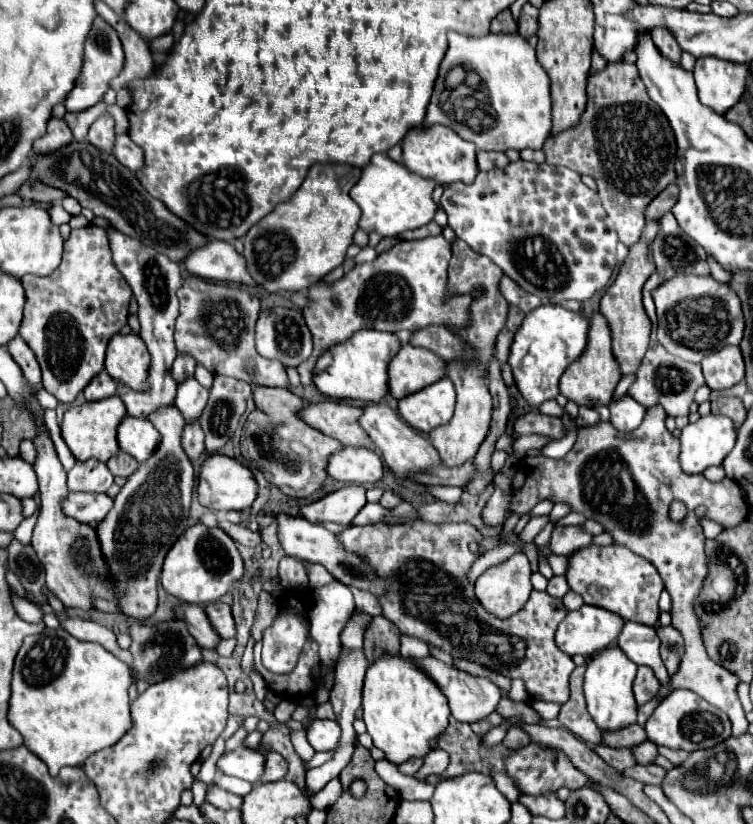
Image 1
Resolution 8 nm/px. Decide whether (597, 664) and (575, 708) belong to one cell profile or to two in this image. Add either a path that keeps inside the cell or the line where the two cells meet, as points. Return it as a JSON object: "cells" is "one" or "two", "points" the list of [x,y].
{"cells":"two","points":[[585,666],[583,690],[587,710],[589,716],[592,716],[592,719],[596,722],[597,728],[600,728],[602,731]]}

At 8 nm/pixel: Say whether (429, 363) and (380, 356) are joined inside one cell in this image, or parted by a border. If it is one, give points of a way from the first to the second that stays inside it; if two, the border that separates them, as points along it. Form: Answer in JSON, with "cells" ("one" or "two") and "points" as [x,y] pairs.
{"cells":"two","points":[[389,397],[389,364],[390,361],[398,354],[398,351],[400,351],[400,349],[403,346]]}

